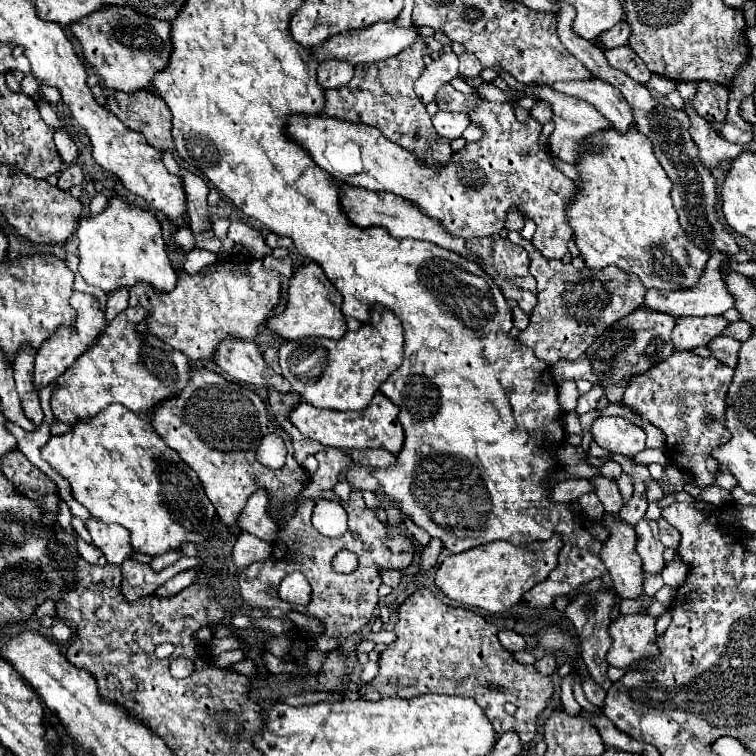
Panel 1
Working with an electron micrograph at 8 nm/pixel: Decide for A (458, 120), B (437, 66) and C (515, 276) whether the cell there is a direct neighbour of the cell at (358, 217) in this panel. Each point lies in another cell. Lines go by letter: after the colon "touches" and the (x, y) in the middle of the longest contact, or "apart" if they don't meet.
A: apart
B: apart
C: touches (472, 252)

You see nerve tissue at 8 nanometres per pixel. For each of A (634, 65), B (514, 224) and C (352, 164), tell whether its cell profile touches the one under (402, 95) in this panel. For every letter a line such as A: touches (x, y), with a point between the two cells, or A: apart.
A: apart
B: apart
C: touches (390, 140)

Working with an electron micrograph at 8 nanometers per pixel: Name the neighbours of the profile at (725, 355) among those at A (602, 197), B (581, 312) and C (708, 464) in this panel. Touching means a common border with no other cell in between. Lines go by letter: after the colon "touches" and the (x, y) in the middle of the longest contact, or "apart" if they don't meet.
A: apart
B: apart
C: touches (723, 362)

